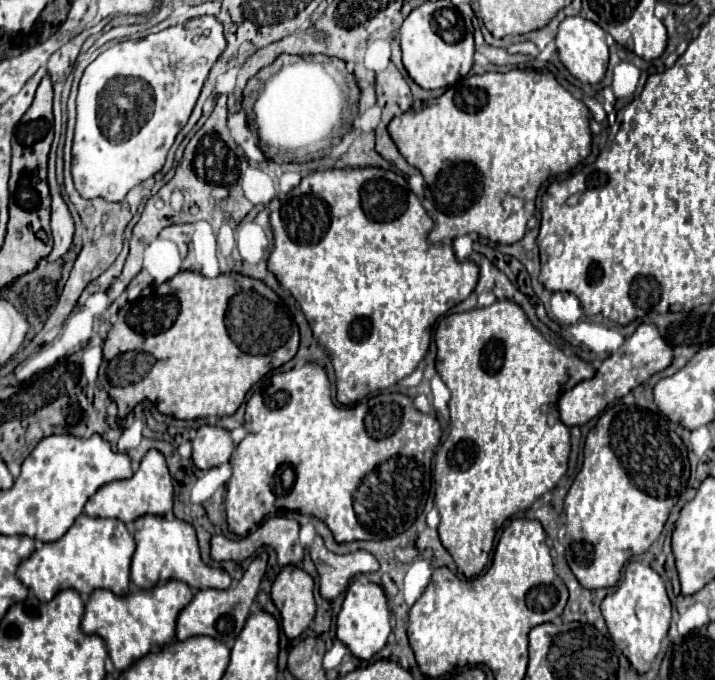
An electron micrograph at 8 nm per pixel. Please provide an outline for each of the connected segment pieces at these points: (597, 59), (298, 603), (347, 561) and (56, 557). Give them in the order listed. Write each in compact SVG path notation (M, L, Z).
M581 16L565 18L559 24L559 30L557 30L557 36L555 36L555 44L557 44L559 60L571 72L571 76L575 76L579 82L597 84L605 76L607 62L609 62L609 48L605 44L605 32L595 22L585 20Z
M301 566L281 568L270 598L281 612L281 626L287 638L297 638L315 616L313 578Z
M317 536L311 546L311 558L319 572L319 580L321 580L319 592L325 600L337 598L347 588L349 580L355 574L375 572L379 568L379 562L375 560L375 556L365 550L357 550L341 556L329 552L321 536Z
M81 514L61 540L43 544L41 550L35 550L27 560L23 560L17 568L17 578L29 590L33 590L37 600L43 604L51 602L63 590L77 590L83 598L99 588L125 596L131 592L129 566L133 552L133 536L127 532L121 520L89 518Z

